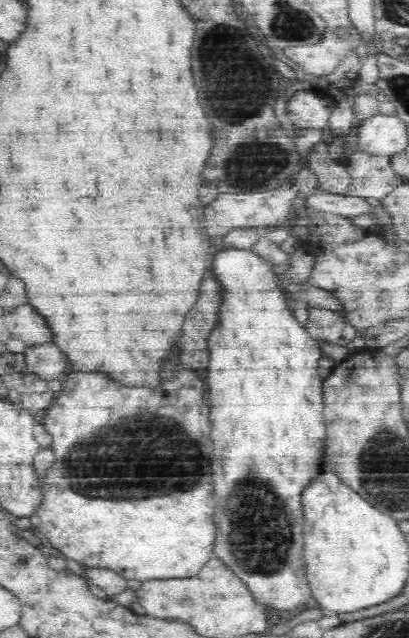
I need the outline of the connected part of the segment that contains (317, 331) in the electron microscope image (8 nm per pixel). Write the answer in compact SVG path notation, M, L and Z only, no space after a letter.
M309 306L307 323L304 325L314 341L324 341L345 346L357 335L357 330L349 325L338 311Z

